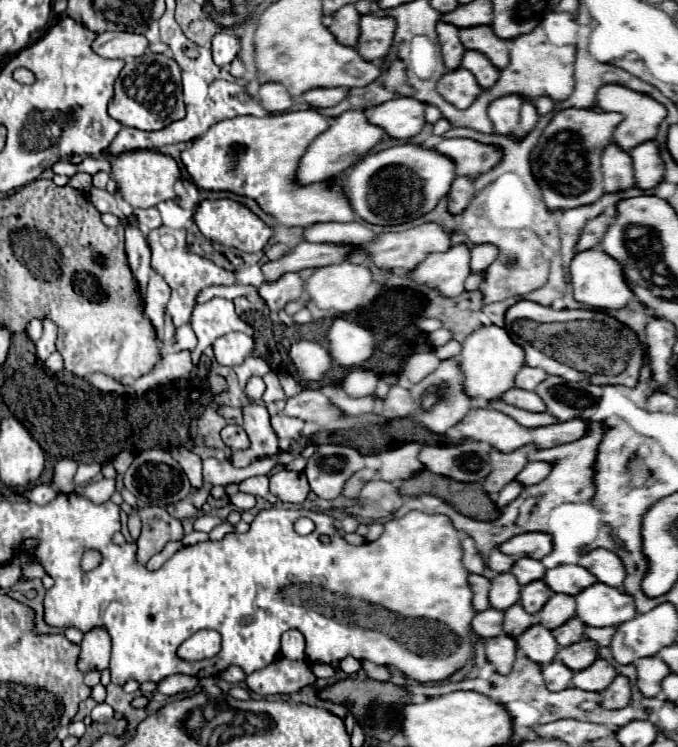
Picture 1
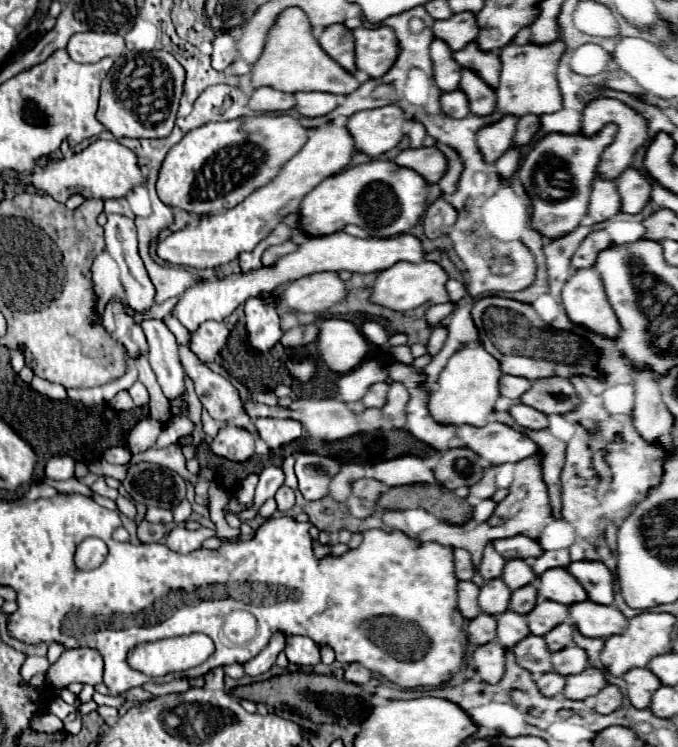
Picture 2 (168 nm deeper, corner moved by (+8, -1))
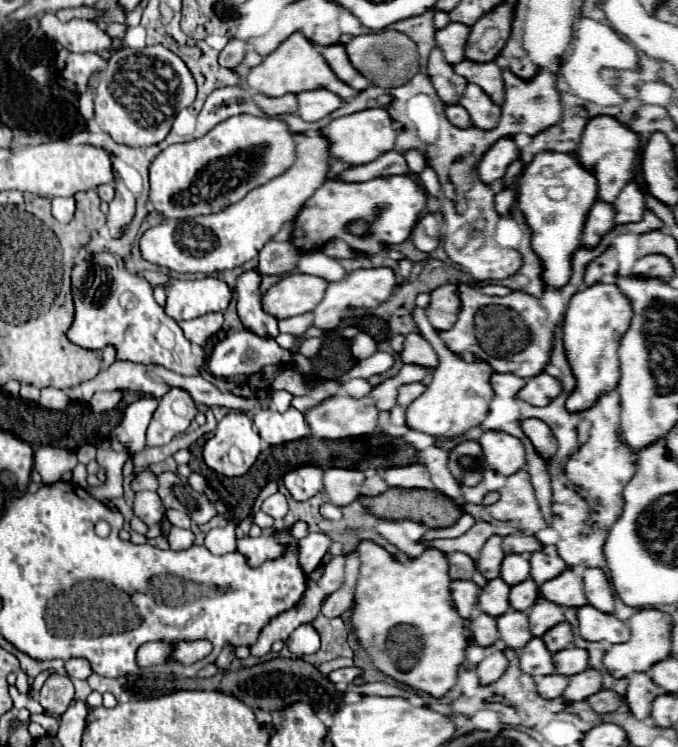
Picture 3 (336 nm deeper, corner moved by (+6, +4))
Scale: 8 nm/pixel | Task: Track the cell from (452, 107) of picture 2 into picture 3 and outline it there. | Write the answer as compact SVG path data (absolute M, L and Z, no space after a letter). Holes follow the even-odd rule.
M450 105L450 107L446 107L446 117L448 117L448 121L450 121L454 127L460 127L460 129L472 127L470 115L466 115L466 111L464 111L460 105Z

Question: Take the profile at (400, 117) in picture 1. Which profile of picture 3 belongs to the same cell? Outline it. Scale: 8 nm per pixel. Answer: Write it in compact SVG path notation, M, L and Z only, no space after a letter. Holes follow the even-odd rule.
M366 109L360 113L352 113L352 115L334 119L322 131L322 135L328 139L330 157L340 159L348 165L364 165L394 147L394 141L398 135L398 125L390 119L386 109Z

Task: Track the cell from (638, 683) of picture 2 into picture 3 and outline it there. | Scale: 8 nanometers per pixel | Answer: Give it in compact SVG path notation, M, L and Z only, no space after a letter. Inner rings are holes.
M634 673L630 675L630 683L628 683L628 691L624 695L630 713L636 719L646 719L650 717L650 709L652 709L652 701L662 693L662 689L658 685L654 685L654 681L646 675L646 673Z

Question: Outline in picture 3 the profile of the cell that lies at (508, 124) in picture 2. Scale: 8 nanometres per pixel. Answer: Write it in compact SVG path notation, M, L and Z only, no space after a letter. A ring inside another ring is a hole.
M504 137L504 139L496 141L478 165L480 181L486 183L486 185L492 185L492 183L500 181L504 177L508 165L514 163L516 159L518 159L518 147L512 139Z

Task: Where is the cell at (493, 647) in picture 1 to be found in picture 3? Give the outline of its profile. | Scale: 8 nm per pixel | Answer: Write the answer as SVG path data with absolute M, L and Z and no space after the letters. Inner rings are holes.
M496 645L486 647L484 651L486 651L486 657L478 663L476 673L478 673L482 685L490 685L502 677L502 673L508 667L508 659L504 657L504 653Z

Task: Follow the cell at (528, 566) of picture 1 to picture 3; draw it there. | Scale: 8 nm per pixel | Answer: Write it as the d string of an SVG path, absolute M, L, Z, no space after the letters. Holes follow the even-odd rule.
M506 555L502 561L500 577L508 585L518 585L530 577L530 561L524 555Z

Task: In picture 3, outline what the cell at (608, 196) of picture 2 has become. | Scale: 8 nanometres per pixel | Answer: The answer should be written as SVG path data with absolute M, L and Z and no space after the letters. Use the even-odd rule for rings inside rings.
M596 201L594 207L590 209L590 215L586 219L584 235L582 235L582 245L588 249L598 247L600 239L614 227L614 207L610 203Z

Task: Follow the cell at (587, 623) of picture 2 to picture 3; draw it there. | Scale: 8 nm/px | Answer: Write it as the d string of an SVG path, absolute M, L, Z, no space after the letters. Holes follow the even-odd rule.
M584 605L578 609L580 637L586 641L606 641L606 643L626 643L630 639L628 625L620 621L616 615L602 613L592 605Z

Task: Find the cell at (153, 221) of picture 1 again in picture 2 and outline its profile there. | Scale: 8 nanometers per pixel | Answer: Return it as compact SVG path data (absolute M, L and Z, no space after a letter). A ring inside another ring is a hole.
M118 198L118 200L106 200L104 202L104 212L114 212L114 214L122 214L122 216L128 216L128 218L136 218L134 212L130 210L130 204L126 198Z

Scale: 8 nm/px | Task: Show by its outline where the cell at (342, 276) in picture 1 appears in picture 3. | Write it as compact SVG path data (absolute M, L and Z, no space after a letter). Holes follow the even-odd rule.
M284 275L262 295L262 309L274 319L288 319L308 313L322 301L326 287L328 281L314 275Z

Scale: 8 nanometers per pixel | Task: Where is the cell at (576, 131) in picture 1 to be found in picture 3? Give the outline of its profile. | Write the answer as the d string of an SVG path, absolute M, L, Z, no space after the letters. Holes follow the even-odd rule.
M540 153L524 167L518 179L518 207L532 229L532 249L542 265L542 283L562 289L572 275L572 255L580 249L582 227L590 207L596 203L598 185L574 155Z

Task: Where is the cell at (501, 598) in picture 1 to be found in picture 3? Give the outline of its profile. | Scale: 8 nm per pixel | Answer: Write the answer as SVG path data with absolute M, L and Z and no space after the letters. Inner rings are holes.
M498 577L498 579L492 579L492 581L488 581L486 587L480 591L478 605L480 605L480 609L482 609L486 615L492 615L492 617L504 615L504 613L510 609L508 593L510 593L510 587L508 587L500 577Z

